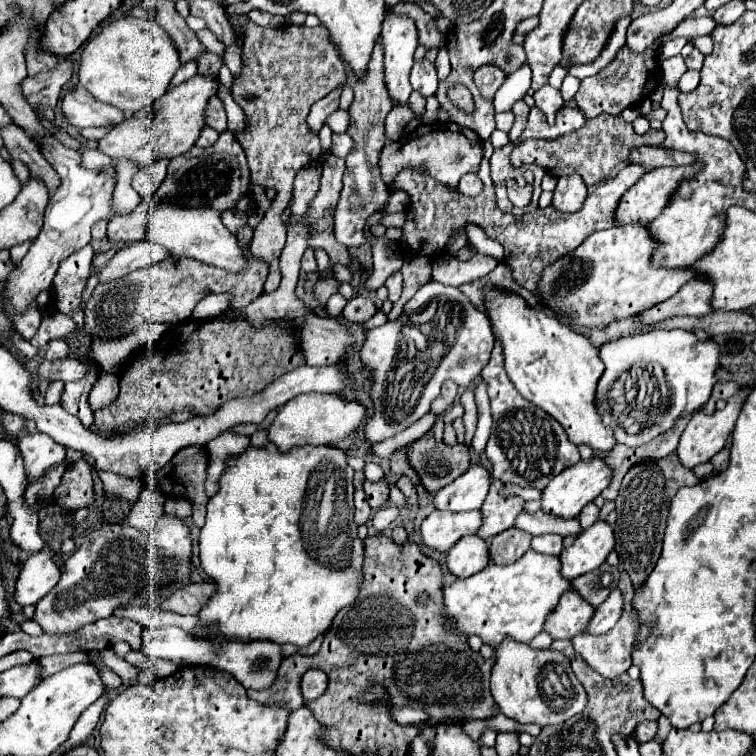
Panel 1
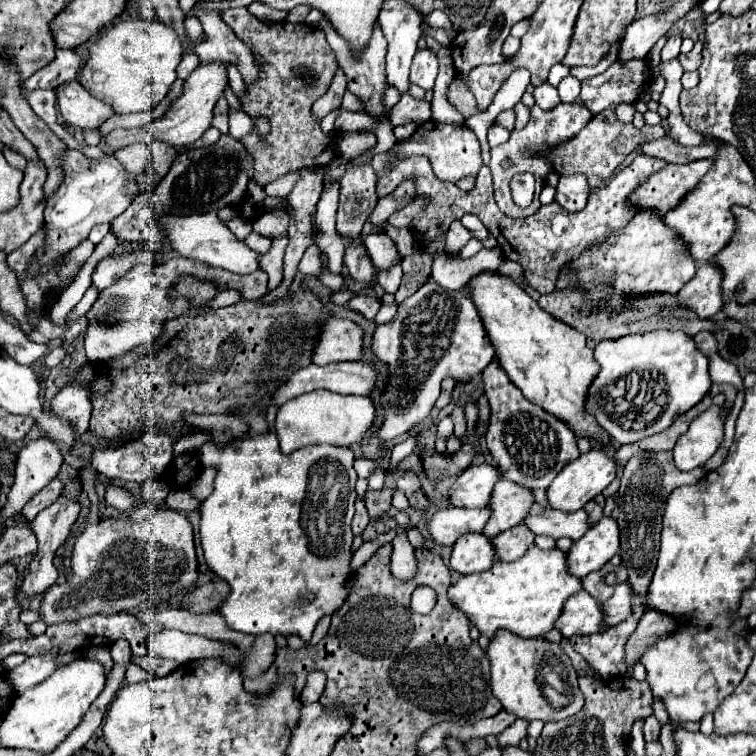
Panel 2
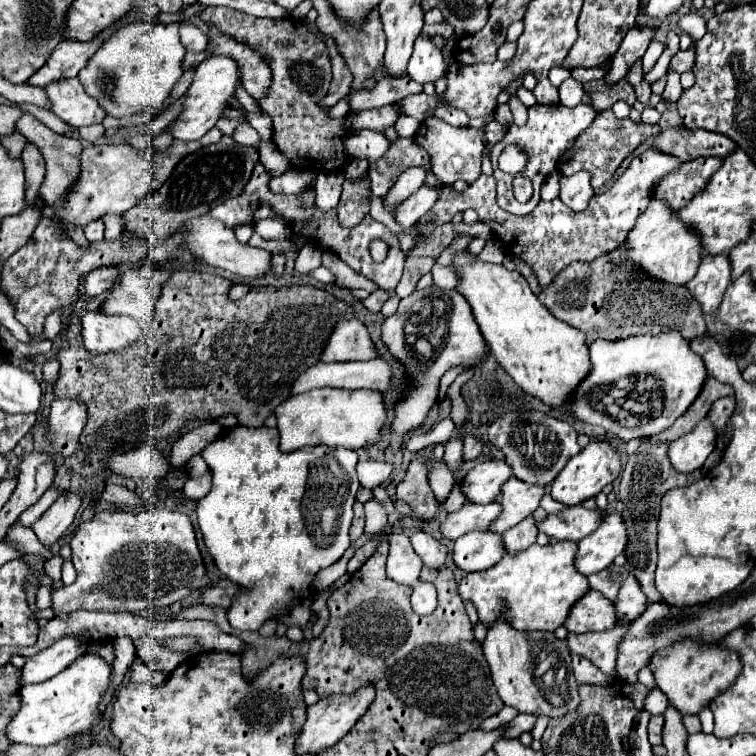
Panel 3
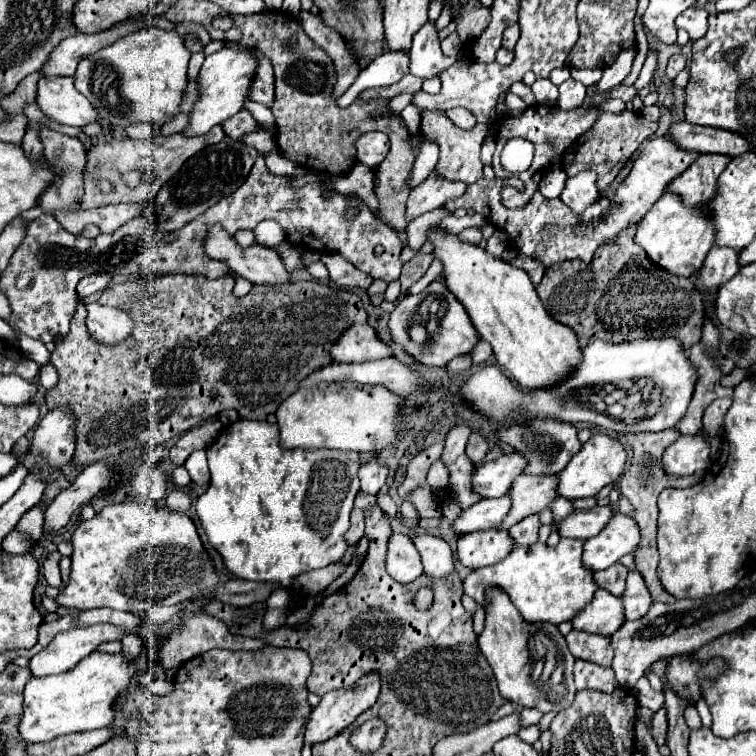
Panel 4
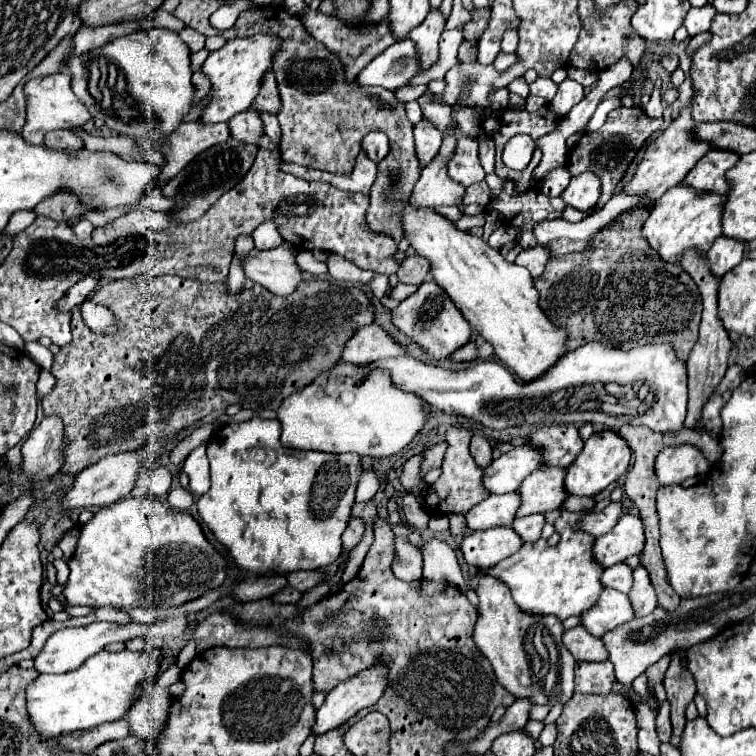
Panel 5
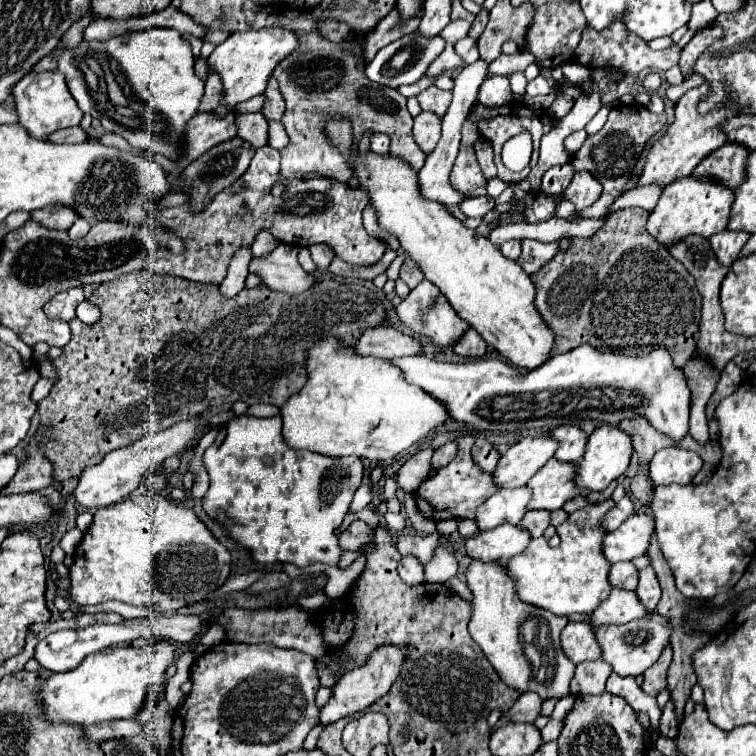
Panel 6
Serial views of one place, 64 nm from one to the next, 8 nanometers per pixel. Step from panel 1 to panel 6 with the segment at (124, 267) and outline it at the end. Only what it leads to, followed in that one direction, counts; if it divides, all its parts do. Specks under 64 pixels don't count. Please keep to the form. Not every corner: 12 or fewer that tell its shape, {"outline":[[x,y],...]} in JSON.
{"outline":[[82,286],[70,288],[44,306],[50,320],[70,322],[84,300]]}

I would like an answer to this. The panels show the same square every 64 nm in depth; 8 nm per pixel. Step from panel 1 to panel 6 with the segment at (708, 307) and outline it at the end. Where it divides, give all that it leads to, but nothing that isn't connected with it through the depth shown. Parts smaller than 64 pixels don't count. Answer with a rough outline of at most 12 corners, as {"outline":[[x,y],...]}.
{"outline":[[720,232],[710,236],[718,260],[730,266],[748,232]]}

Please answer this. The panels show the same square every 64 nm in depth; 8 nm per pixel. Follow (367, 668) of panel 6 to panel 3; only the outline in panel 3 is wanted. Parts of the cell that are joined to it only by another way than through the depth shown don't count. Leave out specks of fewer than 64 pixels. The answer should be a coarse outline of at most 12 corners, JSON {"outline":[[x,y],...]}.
{"outline":[[372,684],[308,706],[296,754],[336,744],[372,704]]}

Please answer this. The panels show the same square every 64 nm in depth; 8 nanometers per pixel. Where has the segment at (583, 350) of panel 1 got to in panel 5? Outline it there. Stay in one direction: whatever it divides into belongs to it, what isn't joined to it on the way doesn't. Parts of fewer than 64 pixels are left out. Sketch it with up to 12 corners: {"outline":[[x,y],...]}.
{"outline":[[436,210],[400,224],[432,280],[528,382],[566,354],[526,268]]}

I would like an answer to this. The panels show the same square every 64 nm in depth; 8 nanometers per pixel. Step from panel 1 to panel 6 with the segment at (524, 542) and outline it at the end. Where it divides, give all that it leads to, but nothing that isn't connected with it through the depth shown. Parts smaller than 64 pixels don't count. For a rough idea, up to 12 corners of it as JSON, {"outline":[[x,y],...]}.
{"outline":[[528,510],[522,518],[532,538],[550,526],[548,510]]}

